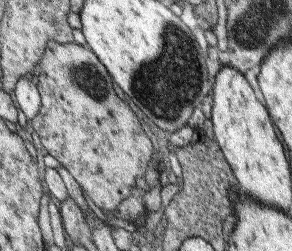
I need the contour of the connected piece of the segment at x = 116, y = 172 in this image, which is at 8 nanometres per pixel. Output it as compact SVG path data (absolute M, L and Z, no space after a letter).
M51 40L37 65L41 109L31 126L42 145L81 184L105 214L132 196L137 177L145 177L155 150L139 117L117 95L115 81L99 56L84 45Z

